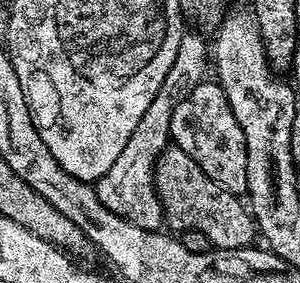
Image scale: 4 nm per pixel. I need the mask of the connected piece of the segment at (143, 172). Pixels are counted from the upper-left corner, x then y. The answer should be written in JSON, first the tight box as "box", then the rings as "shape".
{"box":[95,34,210,231],"shape":[[[182,34],[175,61],[167,77],[163,77],[163,85],[159,85],[155,101],[147,105],[147,113],[143,113],[139,125],[135,125],[135,133],[131,133],[123,153],[119,153],[119,158],[115,160],[115,165],[111,165],[111,169],[107,169],[107,173],[103,173],[103,177],[95,184],[99,201],[103,201],[103,205],[107,205],[111,213],[131,221],[131,225],[139,225],[139,229],[156,231],[162,226],[165,214],[157,196],[157,186],[153,184],[153,171],[157,168],[161,152],[170,146],[171,113],[175,105],[190,89],[203,82],[206,78],[205,62],[208,64],[210,59],[207,39],[201,35]]]}

